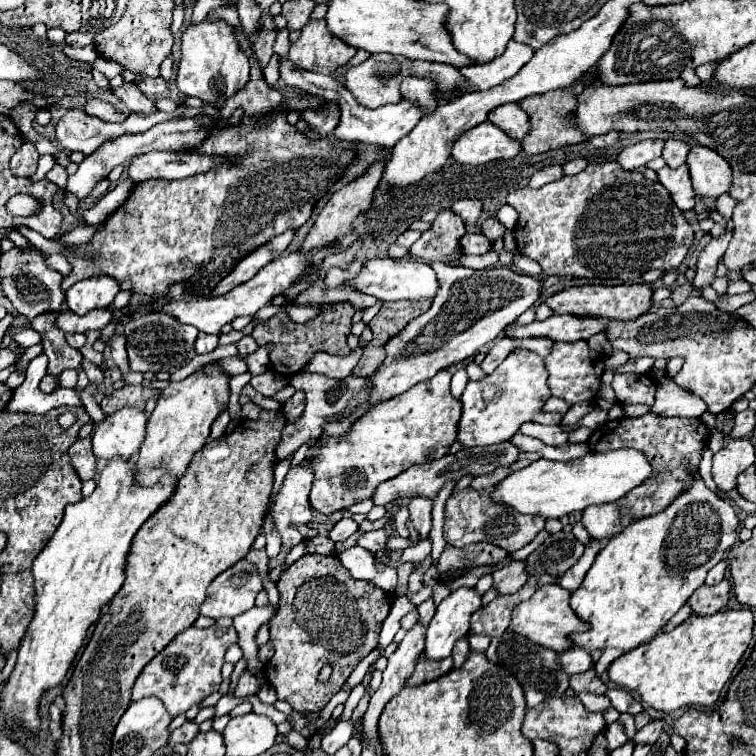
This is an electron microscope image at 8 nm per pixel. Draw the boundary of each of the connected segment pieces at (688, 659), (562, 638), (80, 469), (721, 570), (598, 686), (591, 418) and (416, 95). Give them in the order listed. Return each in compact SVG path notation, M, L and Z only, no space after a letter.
M731 609L709 617L693 615L671 633L661 633L651 643L643 643L615 659L609 667L609 679L621 689L635 691L641 701L663 713L685 705L715 705L751 643L753 627L755 617L749 609Z
M545 585L545 587L541 587L539 591L533 593L531 599L519 603L513 609L511 631L519 633L519 635L523 635L523 637L527 637L531 641L535 641L537 645L547 645L555 653L563 653L563 651L571 649L571 645L573 645L571 635L579 633L579 631L587 631L589 627L571 609L569 597L571 597L571 591L565 591L559 585Z
M91 437L77 439L75 445L71 445L71 449L69 449L69 457L71 457L71 465L75 467L81 481L87 481L87 479L95 477L97 459L91 451Z
M719 561L719 563L709 571L705 583L707 583L707 585L715 585L715 583L719 583L719 581L725 577L725 569L727 569L727 563L725 563L725 561Z
M585 671L585 673L575 673L571 675L571 689L575 693L579 691L587 691L587 693L595 693L595 695L605 695L607 685L595 675L595 671Z
M594 409L585 415L577 424L577 427L588 427L592 431L604 425L608 420L608 412L602 409Z
M415 75L405 77L401 81L401 87L399 89L401 89L403 99L409 99L409 101L421 105L427 113L437 107L435 93L433 93L433 83L427 77L415 77Z

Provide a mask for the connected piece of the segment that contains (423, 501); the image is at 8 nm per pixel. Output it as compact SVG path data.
M413 497L409 501L409 513L411 513L411 523L413 527L421 533L421 537L427 537L431 529L431 507L433 501L427 497Z

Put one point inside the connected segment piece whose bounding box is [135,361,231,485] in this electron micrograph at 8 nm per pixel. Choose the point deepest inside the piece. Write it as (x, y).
(180, 424)

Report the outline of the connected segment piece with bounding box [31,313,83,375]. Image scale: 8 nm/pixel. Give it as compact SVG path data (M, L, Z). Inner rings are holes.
M43 313L35 319L31 319L31 327L43 335L43 347L45 355L49 357L49 375L61 375L63 369L81 369L83 355L69 347L65 341L65 333L55 325L55 317L59 313Z

